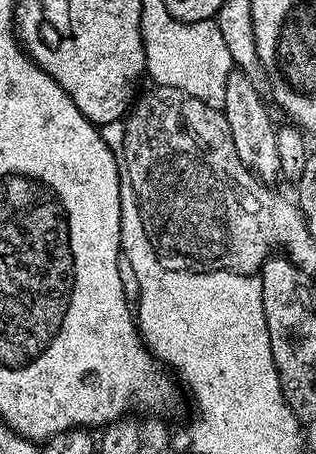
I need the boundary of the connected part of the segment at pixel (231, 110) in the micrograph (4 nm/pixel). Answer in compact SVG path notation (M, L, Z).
M234 71L227 77L227 99L223 112L227 119L227 127L231 127L231 139L235 139L235 151L239 151L239 159L243 159L246 167L253 170L262 181L273 183L281 173L278 126L273 125L273 117L269 114L270 106L267 101L265 106L265 101L253 81L256 80L250 74L240 71Z

